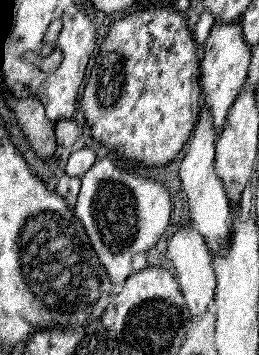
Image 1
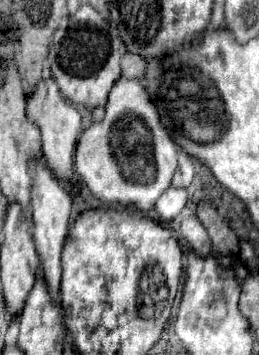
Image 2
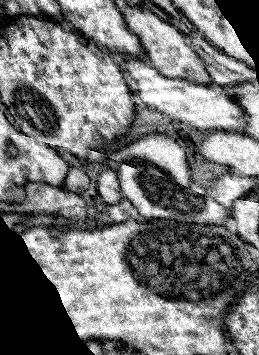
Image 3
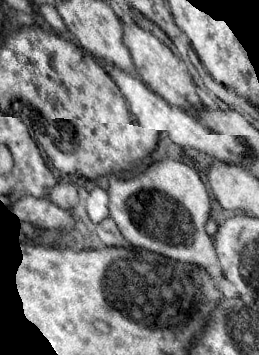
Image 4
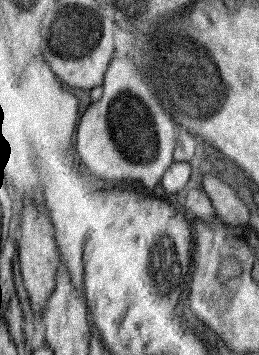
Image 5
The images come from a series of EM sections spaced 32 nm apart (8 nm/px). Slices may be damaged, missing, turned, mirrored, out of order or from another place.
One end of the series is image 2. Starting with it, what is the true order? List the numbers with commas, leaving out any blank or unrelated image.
2, 5, 4, 1, 3

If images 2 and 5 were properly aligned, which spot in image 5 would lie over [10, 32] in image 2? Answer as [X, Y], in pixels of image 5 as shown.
[0, 22]

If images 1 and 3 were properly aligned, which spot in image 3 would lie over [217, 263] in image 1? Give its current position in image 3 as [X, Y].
[244, 130]

